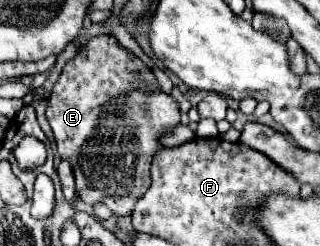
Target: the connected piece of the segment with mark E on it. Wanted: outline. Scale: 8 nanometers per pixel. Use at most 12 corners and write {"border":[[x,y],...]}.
{"border":[[113,35],[47,99],[79,199],[131,215],[177,101]]}

